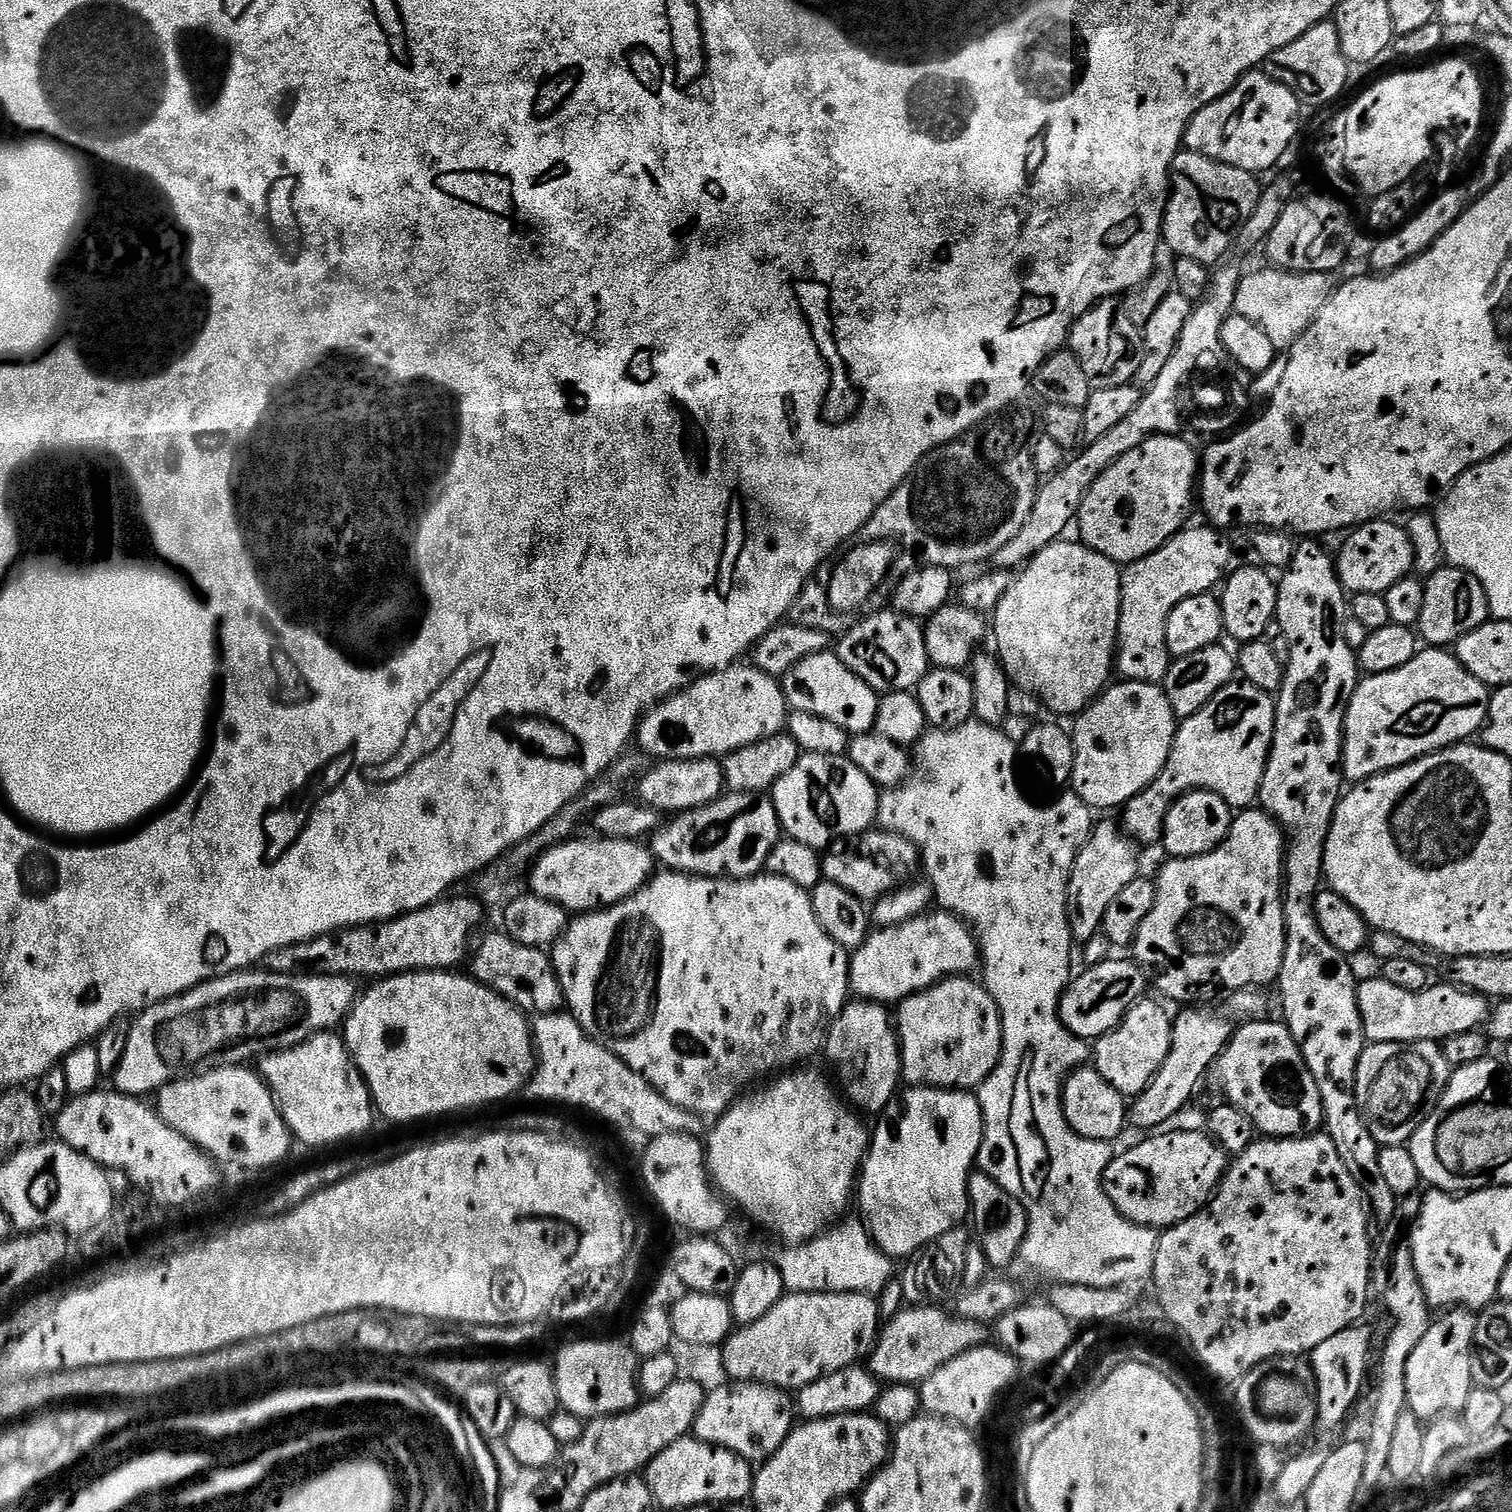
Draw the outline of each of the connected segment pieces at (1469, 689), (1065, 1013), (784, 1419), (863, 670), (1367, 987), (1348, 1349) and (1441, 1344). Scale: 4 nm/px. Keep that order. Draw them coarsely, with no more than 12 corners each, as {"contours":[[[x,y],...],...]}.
{"contours":[[[1451,651],[1368,674],[1345,781],[1471,741],[1492,701]],[[1132,958],[1085,967],[1060,1020],[1089,1042],[1113,1032],[1145,995]],[[727,1382],[704,1397],[695,1439],[749,1462],[792,1433],[783,1388]],[[892,608],[839,637],[841,662],[878,694],[930,670],[923,625]],[[1447,982],[1356,989],[1374,1044],[1443,1042],[1477,1031],[1489,997]],[[1353,1326],[1310,1354],[1319,1427],[1336,1428],[1364,1388],[1372,1332]],[[1476,1319],[1431,1321],[1406,1366],[1422,1422],[1463,1413],[1473,1390]]]}

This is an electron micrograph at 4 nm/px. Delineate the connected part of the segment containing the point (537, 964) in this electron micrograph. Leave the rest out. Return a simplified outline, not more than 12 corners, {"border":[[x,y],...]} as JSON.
{"border":[[479,937],[473,980],[525,1014],[565,1007],[545,949]]}

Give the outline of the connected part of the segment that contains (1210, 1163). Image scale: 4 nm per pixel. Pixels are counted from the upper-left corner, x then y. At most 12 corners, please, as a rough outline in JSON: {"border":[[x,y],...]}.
{"border":[[1207,1131],[1113,1155],[1104,1189],[1157,1230],[1198,1214],[1228,1171]]}

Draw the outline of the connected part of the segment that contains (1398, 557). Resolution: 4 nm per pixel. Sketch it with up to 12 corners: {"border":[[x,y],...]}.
{"border":[[1388,518],[1347,533],[1335,562],[1349,593],[1413,575],[1408,529]]}

